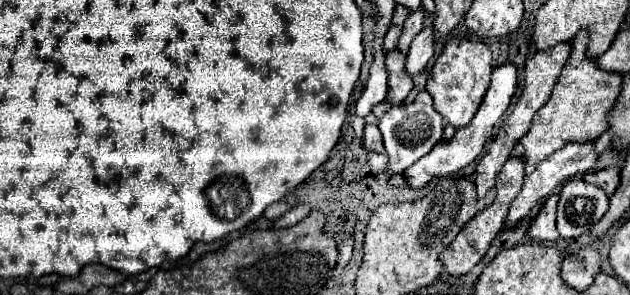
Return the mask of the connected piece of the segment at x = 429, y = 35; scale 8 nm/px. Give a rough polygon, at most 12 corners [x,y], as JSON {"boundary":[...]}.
{"boundary":[[427,25],[411,43],[407,71],[415,77],[435,53],[435,29]]}

